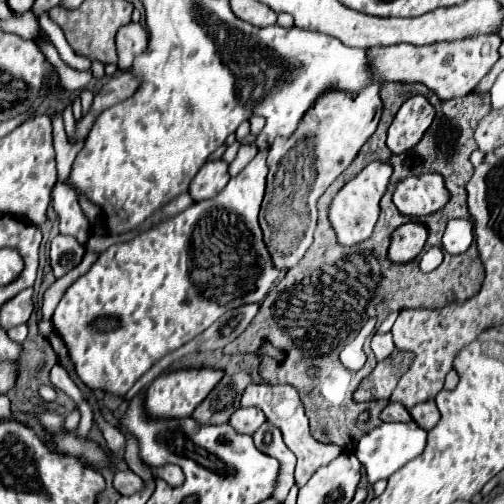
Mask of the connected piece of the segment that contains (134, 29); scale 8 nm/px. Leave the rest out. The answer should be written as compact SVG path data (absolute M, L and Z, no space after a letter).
M129 23L117 31L115 39L117 39L117 53L119 53L117 67L121 71L127 71L127 69L131 69L133 59L145 51L149 35L147 35L145 27L141 27L139 23Z

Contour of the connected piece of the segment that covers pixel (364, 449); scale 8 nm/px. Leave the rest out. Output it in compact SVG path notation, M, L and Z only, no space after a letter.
M415 421L409 423L381 423L377 429L361 437L361 441L355 445L353 453L363 463L367 471L369 483L377 483L379 479L389 479L397 469L401 469L405 463L409 463L415 455L419 455L425 449L427 431L421 429Z

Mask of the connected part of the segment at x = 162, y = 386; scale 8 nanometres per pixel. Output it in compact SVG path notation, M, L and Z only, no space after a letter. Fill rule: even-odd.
M211 367L179 369L163 373L147 389L145 411L151 413L153 417L189 417L195 411L195 407L209 395L209 391L221 381L223 375L225 375L223 369L211 369Z

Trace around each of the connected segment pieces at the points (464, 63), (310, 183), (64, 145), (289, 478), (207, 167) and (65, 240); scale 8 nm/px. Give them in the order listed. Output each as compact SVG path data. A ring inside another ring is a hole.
M485 35L475 39L463 39L453 43L435 43L425 47L415 45L391 45L391 47L371 47L367 49L367 59L371 65L373 83L383 81L403 81L403 83L423 83L439 99L453 99L471 93L479 81L491 71L499 59L499 35Z
M367 85L367 89L363 89L361 93L339 93L339 89L335 89L335 93L323 93L323 97L319 97L315 105L311 105L311 111L303 115L299 129L291 137L277 137L273 141L267 155L269 175L267 175L267 191L259 213L259 225L263 229L265 243L275 267L291 269L303 259L305 251L313 243L313 231L317 227L317 199L349 167L359 149L375 133L377 123L381 119L381 111L383 103L379 99L379 85Z
M55 115L53 117L53 144L56 153L56 166L57 166L57 181L65 183L69 179L71 173L71 165L81 149L81 141L74 144L74 147L69 145L67 135L64 129L63 117Z
M265 421L253 435L255 447L259 447L259 451L275 457L281 463L281 473L279 473L279 483L275 489L273 499L277 501L285 501L289 489L293 487L293 469L295 469L295 455L287 449L287 445L281 439L281 431L271 425L269 421Z
M209 161L205 163L199 173L193 177L191 185L189 185L189 195L193 201L203 201L203 199L211 199L215 197L219 191L223 191L223 187L229 181L229 173L227 173L227 163L225 161Z
M57 235L51 241L51 267L53 267L53 275L59 279L65 273L69 273L73 267L77 267L81 263L85 255L85 247L75 239L75 237L67 237L67 235Z

